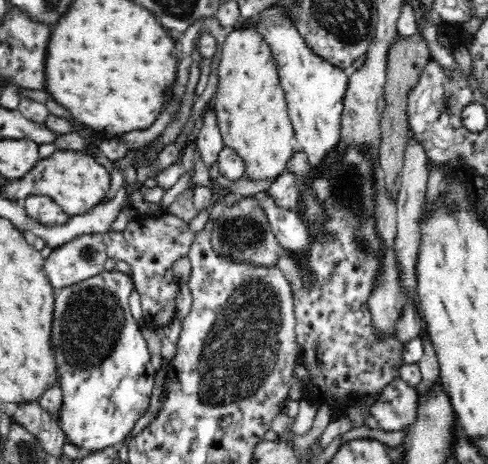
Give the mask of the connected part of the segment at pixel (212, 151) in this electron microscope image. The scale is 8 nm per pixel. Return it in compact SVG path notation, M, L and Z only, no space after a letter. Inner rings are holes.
M211 106L204 112L202 127L197 134L197 150L200 152L202 162L211 168L217 164L220 151L225 147L215 108Z

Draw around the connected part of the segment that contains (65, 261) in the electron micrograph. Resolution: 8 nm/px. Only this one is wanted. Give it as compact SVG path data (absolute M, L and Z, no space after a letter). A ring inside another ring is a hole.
M90 233L77 236L70 240L70 242L56 247L54 250L52 249L52 252L48 254L48 258L44 261L43 267L54 288L60 288L75 285L77 282L88 279L103 271L104 262L107 259L104 233Z

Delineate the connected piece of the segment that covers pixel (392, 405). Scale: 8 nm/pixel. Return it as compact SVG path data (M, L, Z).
M400 377L369 407L370 414L384 431L402 431L415 419L416 389Z

